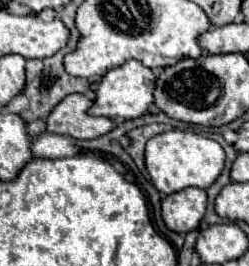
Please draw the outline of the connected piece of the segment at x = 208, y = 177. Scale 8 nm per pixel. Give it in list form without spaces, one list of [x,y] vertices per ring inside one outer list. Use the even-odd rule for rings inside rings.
[[[167,130],[163,134],[149,138],[145,146],[145,166],[153,186],[161,194],[173,194],[187,186],[209,188],[221,174],[223,160],[225,152],[215,140],[185,130]]]

